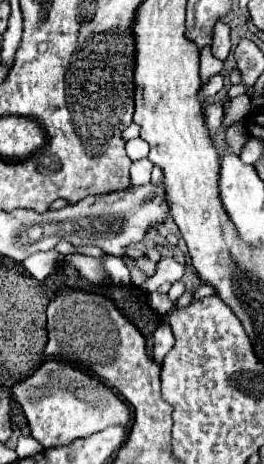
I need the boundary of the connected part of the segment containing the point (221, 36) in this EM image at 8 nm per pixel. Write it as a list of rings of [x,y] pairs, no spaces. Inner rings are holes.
[[[217,22],[215,30],[213,30],[213,46],[211,46],[211,52],[213,52],[215,58],[227,60],[229,50],[231,50],[231,44],[229,44],[229,26],[223,24],[223,22]]]

